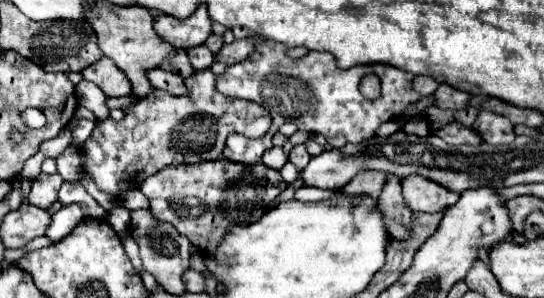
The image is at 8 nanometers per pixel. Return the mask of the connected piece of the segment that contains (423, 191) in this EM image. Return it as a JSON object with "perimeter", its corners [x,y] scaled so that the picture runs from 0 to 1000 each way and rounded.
{"perimeter":[[[772,591],[739,597],[739,651],[743,685],[750,685],[757,711],[790,711],[790,718],[838,685],[846,664],[846,651],[816,638],[816,624]]]}

